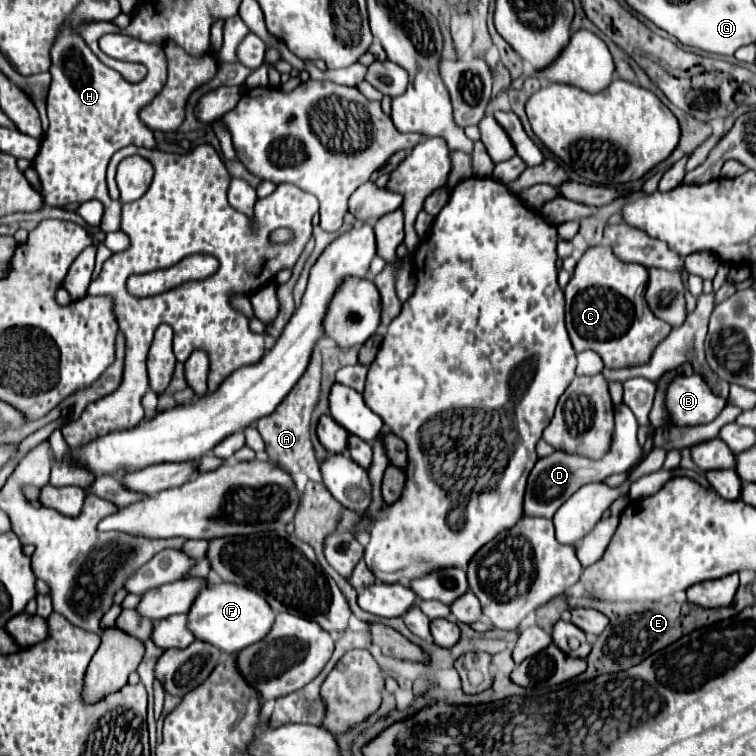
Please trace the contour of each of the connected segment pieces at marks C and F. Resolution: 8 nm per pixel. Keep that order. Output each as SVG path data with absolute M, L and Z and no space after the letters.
M610 245L590 247L576 265L574 277L564 289L566 295L566 327L576 351L596 351L606 367L638 365L650 357L650 349L670 333L666 321L654 317L652 311L636 311L636 299L646 289L648 269L636 263L620 261Z
M208 583L196 595L188 611L188 629L198 641L210 643L224 653L238 653L240 649L258 643L274 623L274 611L266 599L252 589L236 583Z

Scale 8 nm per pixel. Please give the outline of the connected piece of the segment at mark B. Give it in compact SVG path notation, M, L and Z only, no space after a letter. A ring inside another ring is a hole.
M678 375L666 389L666 409L676 427L706 425L718 417L726 399L712 393L700 375Z

